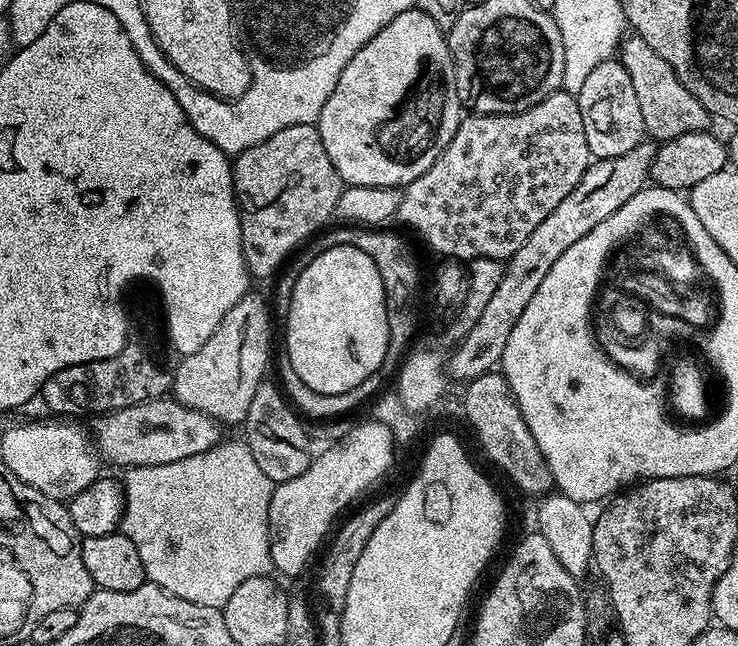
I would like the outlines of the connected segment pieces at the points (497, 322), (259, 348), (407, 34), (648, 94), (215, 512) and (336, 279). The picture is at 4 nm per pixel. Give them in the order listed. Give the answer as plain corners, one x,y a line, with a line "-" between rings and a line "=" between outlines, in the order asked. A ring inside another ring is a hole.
641,142
624,150
628,152
608,156
605,160
593,159
589,163
578,186
574,186
574,190
570,190
570,194
566,194
566,198
562,198
562,202
558,202
558,206
554,206
554,210
550,210
550,214
546,214
546,218
534,226
534,234
530,234
530,238
518,246
516,253
508,257
502,283
482,309
478,322
474,322
474,330
470,330
461,344
451,349
452,358
446,362
446,372
451,379
453,376
456,380
467,382
493,371
499,365
510,338
510,330
514,330
518,318
522,318
522,310
526,310
530,298
534,298
538,286
542,286
542,278
550,274
550,266
554,266
554,262
558,262
558,258
562,258
562,254
566,254
566,250
570,250
578,238
586,238
586,234
590,234
598,222
610,218
618,206
630,202
634,194
641,192
649,183
656,150
655,143
=
245,294
222,318
222,322
214,330
214,334
194,354
183,357
180,365
174,368
171,395
182,406
198,410
210,418
217,420
221,426
228,424
243,425
246,414
250,410
250,402
254,399
254,390
265,383
264,371
268,368
268,343
272,340
272,324
268,321
268,308
260,296
=
413,7
398,14
398,18
394,18
362,50
358,50
358,54
354,54
354,58
350,58
350,62
346,62
346,70
342,70
330,98
326,98
326,106
322,106
318,127
322,134
322,146
326,146
326,154
330,154
330,162
334,162
334,170
338,170
341,181
345,185
400,188
414,182
414,178
418,178
422,174
426,174
426,170
430,170
430,166
436,161
438,154
442,154
442,150
450,142
450,138
454,138
461,119
462,105
456,93
456,71
452,61
452,51
448,48
445,29
440,28
438,22
434,22
434,18
422,14
422,10
=
629,35
618,49
620,65
630,74
630,82
634,85
634,95
638,97
638,110
642,110
642,122
645,133
653,141
673,140
682,134
694,134
705,131
709,127
710,117
707,110
690,94
682,82
678,82
678,74
670,70
668,62
662,62
650,46
640,36
=
221,442
202,454
194,454
194,458
182,458
182,462
153,468
130,468
125,476
128,477
122,480
124,517
120,519
119,531
134,542
138,558
142,558
144,575
151,583
178,598
186,598
186,602
223,609
230,594
234,594
246,578
266,576
273,571
268,511
274,485
262,474
258,462
254,462
247,443
=
334,246
299,271
287,301
287,363
310,390
346,394
377,375
388,353
386,298
378,266
354,246

